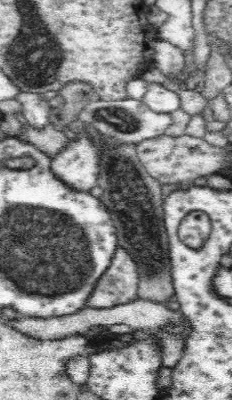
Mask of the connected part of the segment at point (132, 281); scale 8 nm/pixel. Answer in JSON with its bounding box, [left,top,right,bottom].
[88,247,137,308]

